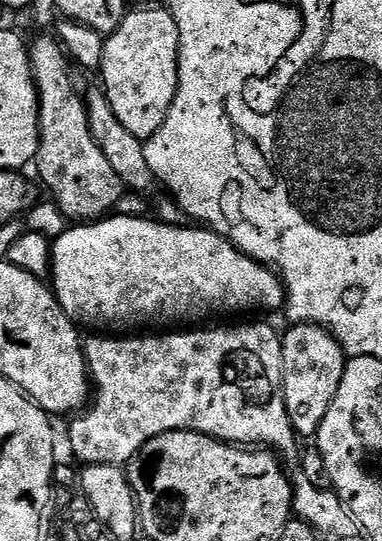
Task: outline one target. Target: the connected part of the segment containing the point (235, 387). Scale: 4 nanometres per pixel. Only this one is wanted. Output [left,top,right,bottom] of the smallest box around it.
[71,325,297,466]

